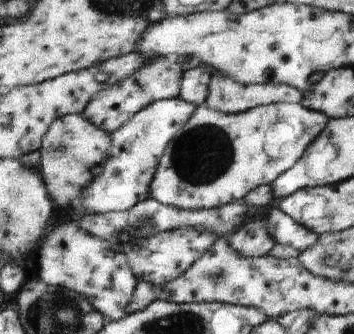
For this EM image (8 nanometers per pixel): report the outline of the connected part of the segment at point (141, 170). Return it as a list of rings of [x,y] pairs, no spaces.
[[[180,97],[175,99],[162,99],[156,103],[149,104],[148,108],[139,112],[124,128],[117,130],[112,134],[112,156],[109,156],[108,164],[105,169],[89,184],[88,188],[83,190],[84,195],[80,200],[73,204],[71,210],[73,212],[71,218],[79,220],[84,214],[103,214],[113,211],[129,211],[133,206],[137,206],[139,202],[143,202],[151,197],[151,185],[159,158],[163,155],[167,144],[173,139],[176,132],[181,129],[192,116],[196,113],[196,105],[183,101]]]

